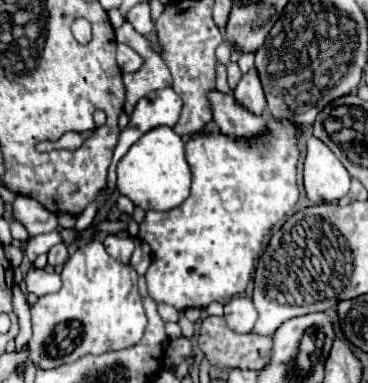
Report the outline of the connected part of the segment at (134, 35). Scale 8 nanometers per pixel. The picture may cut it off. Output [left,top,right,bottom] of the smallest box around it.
[115,22,171,114]

